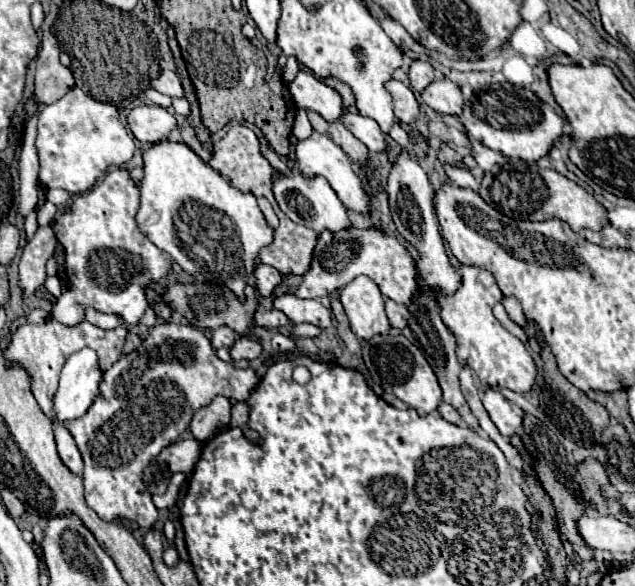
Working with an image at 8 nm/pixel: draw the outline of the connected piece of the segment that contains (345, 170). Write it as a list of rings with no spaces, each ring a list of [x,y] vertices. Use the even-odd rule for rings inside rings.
[[[314,132],[308,140],[298,142],[298,146],[296,146],[296,160],[298,160],[300,174],[304,174],[306,178],[324,176],[348,210],[358,212],[362,216],[368,216],[372,212],[372,202],[370,202],[368,192],[364,190],[362,178],[352,170],[350,158],[344,154],[344,150],[340,146],[336,146],[328,136],[320,134],[320,132]]]

